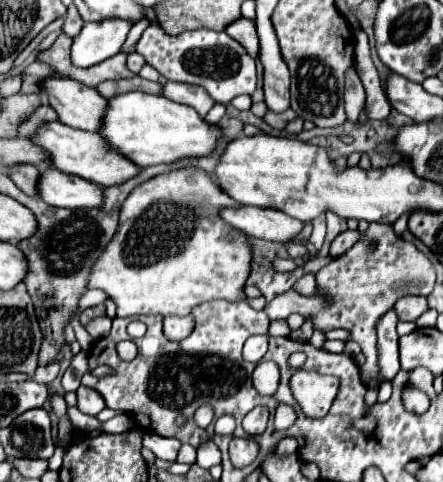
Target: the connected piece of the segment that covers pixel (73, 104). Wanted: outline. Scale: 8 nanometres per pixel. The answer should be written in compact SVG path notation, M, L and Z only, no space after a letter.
M45 80L47 102L57 110L63 124L79 128L85 132L101 132L107 98L97 90L77 82L77 80Z

